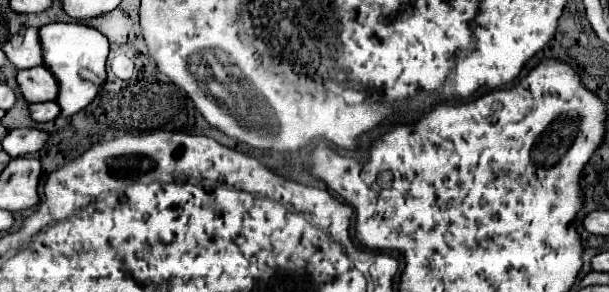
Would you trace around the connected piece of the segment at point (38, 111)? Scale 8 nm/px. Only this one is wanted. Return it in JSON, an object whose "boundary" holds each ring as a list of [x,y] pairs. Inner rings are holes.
{"boundary":[[[41,102],[41,104],[31,104],[31,118],[37,122],[51,122],[61,116],[61,108],[57,102]]]}

